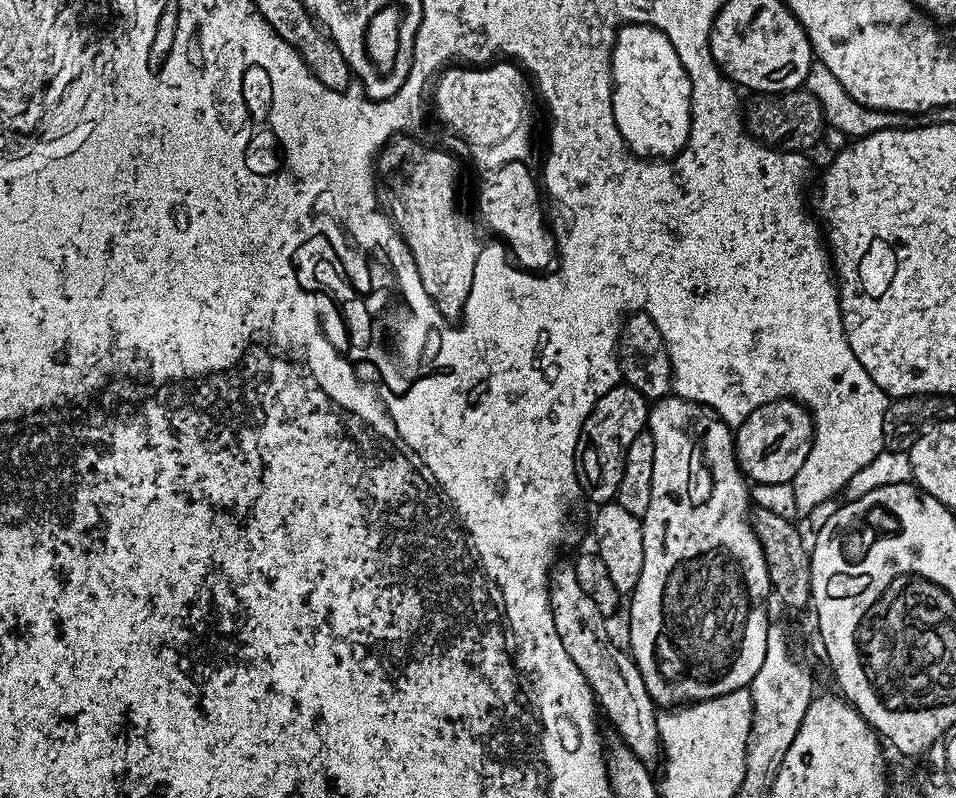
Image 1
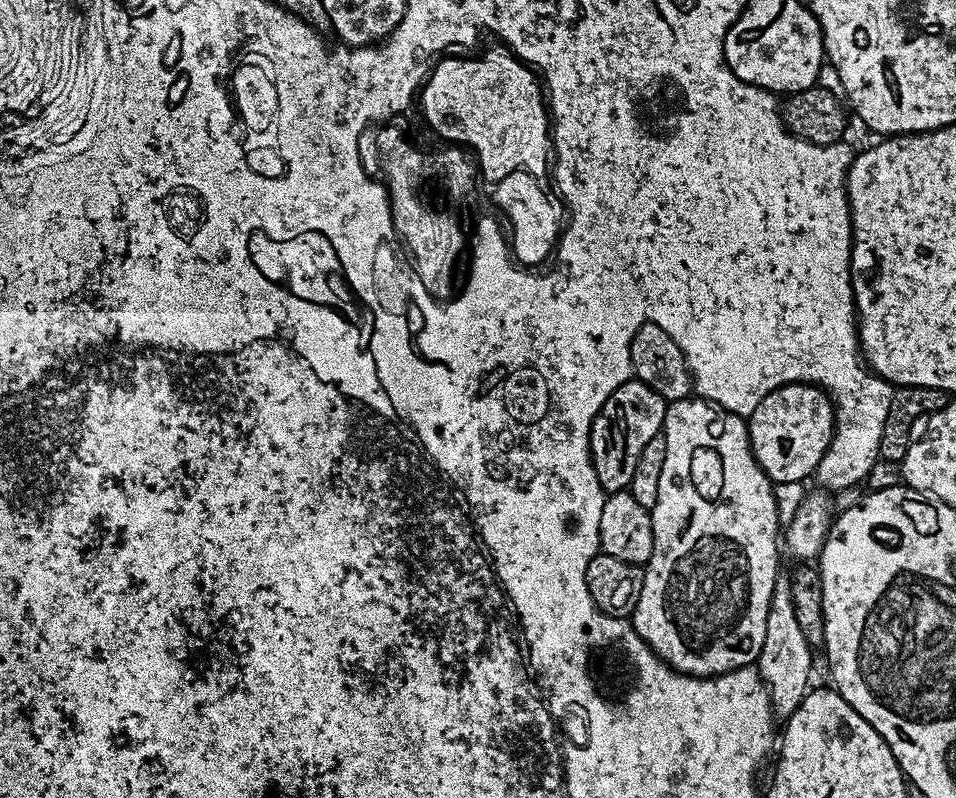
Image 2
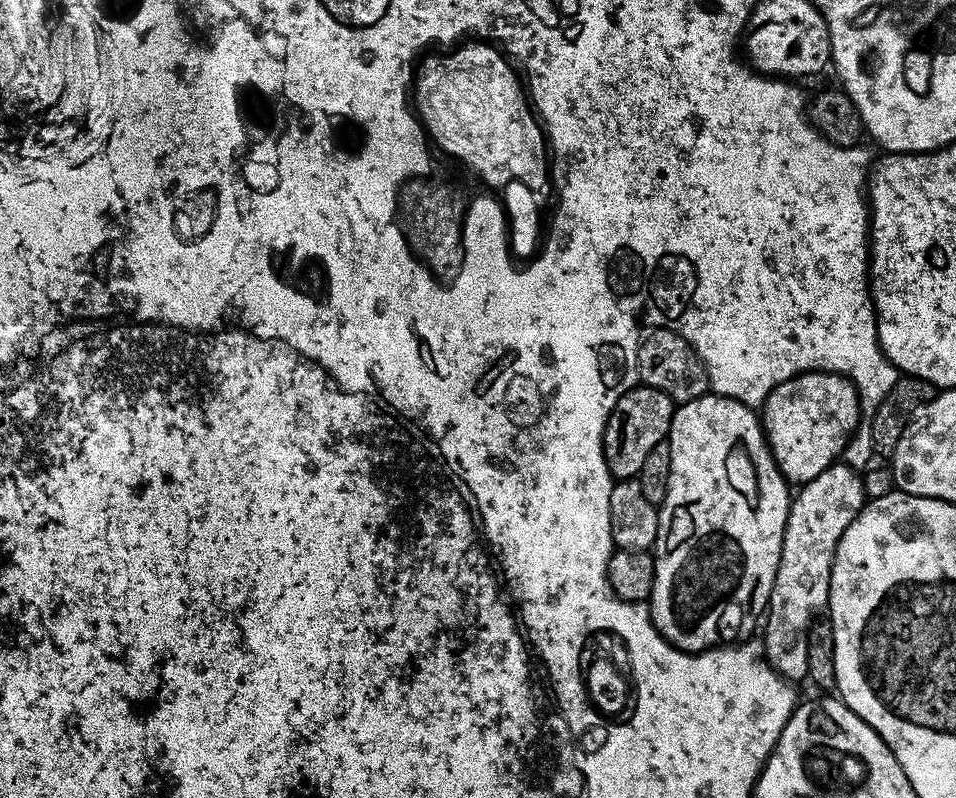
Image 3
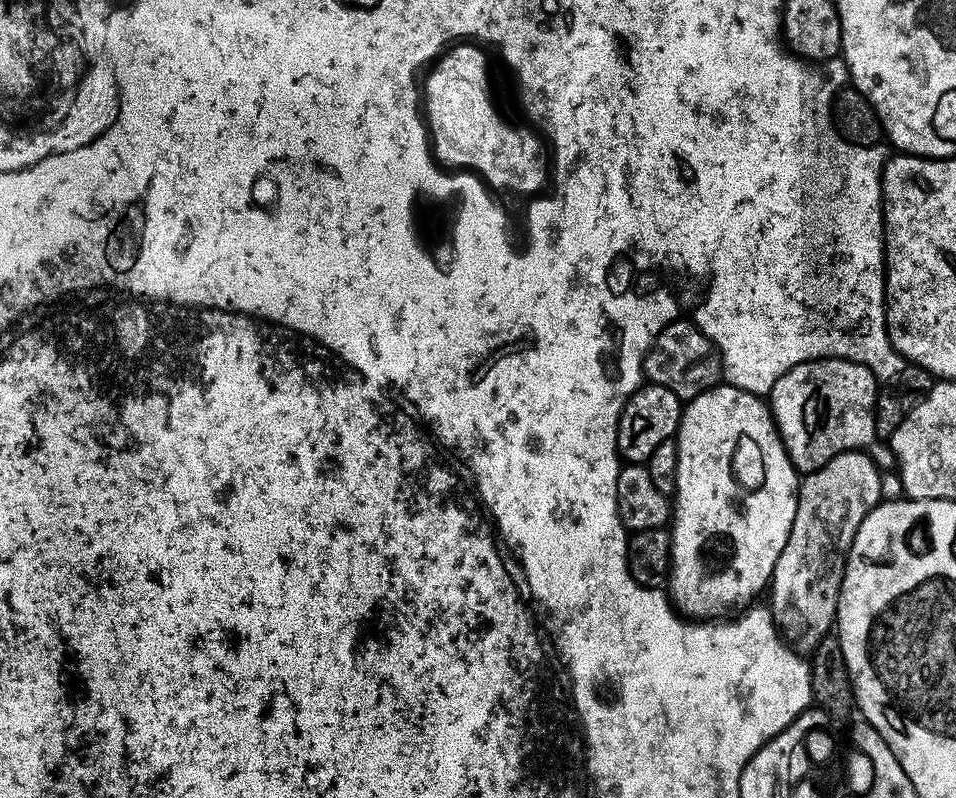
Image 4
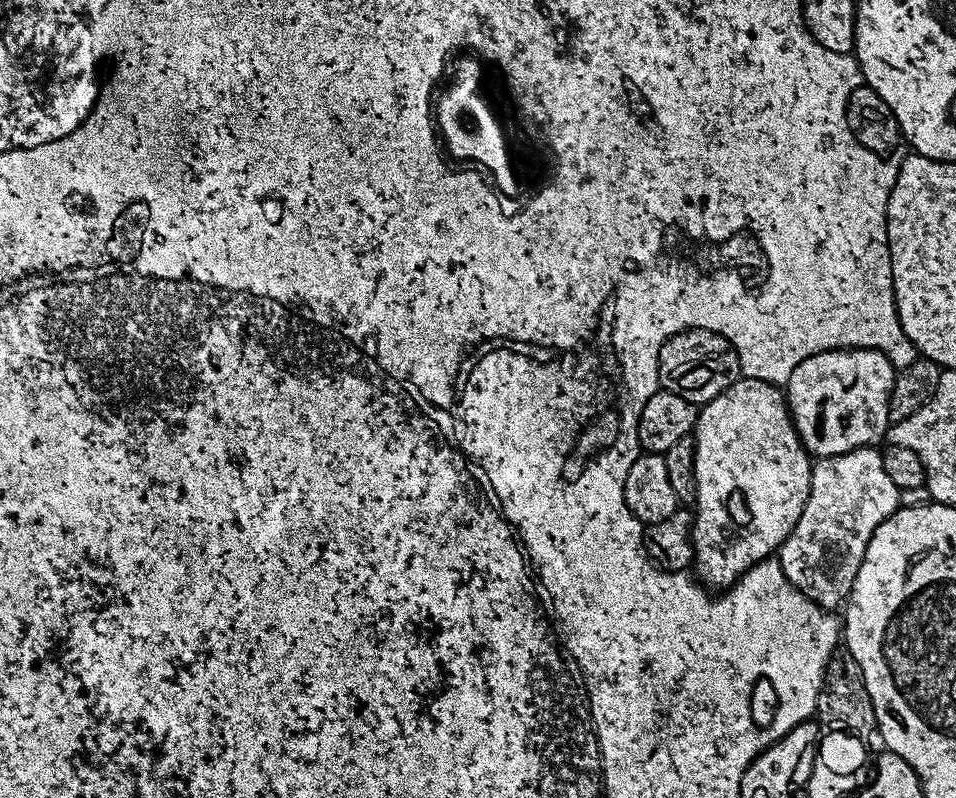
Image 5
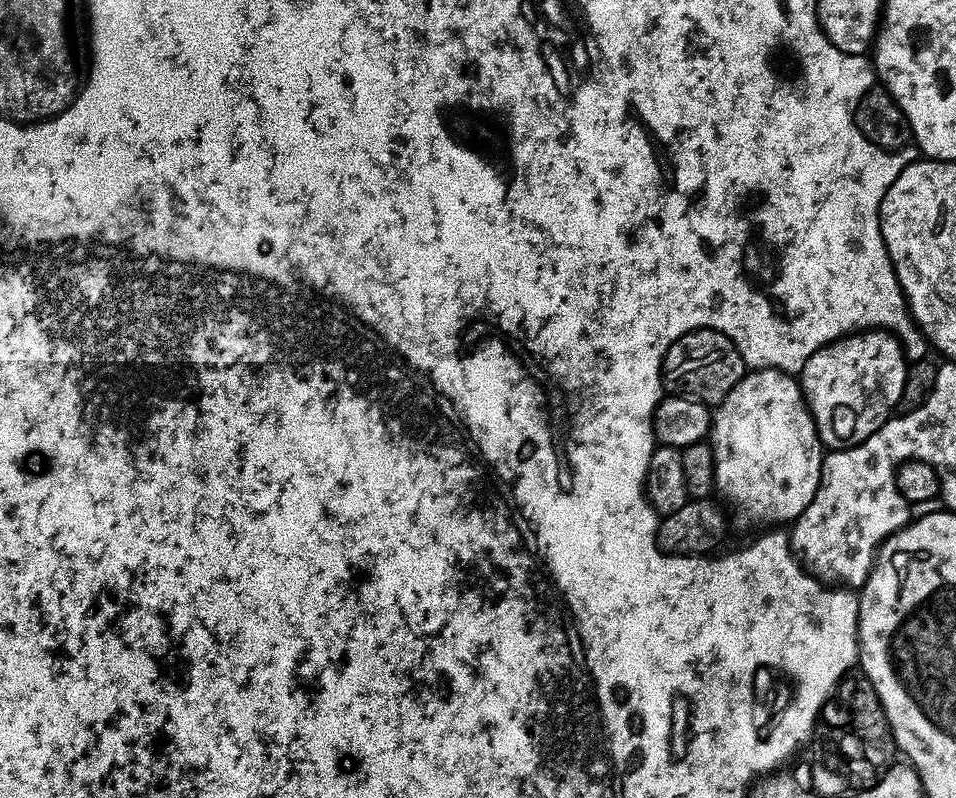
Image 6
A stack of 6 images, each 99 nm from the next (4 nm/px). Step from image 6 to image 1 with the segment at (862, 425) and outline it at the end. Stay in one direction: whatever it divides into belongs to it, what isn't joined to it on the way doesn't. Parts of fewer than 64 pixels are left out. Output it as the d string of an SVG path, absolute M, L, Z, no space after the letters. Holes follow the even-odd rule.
M796 400L766 402L734 428L736 462L741 472L753 485L791 485L793 478L802 470L802 462L812 456L814 425L812 416L803 404Z

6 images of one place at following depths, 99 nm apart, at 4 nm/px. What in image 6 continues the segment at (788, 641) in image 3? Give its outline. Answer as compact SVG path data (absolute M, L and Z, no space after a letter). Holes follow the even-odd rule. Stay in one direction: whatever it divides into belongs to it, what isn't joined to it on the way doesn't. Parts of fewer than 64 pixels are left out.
M856 444L853 448L842 448L839 450L832 450L824 457L824 465L822 466L822 474L818 482L818 490L814 494L814 502L810 502L810 506L806 506L806 510L794 521L790 528L790 543L792 551L796 553L801 564L804 565L807 571L811 572L813 576L825 581L835 582L840 586L863 586L868 581L868 575L872 572L872 565L876 563L876 554L881 544L884 543L888 537L894 535L905 524L909 523L910 505L906 498L902 498L902 494L896 485L896 470L897 465L888 465L888 456L884 456L884 464L888 468L884 468L884 464L880 464L880 460L872 460L872 448L868 448L868 456L860 456L860 452L864 452L861 444ZM864 464L880 464L880 468L864 468Z

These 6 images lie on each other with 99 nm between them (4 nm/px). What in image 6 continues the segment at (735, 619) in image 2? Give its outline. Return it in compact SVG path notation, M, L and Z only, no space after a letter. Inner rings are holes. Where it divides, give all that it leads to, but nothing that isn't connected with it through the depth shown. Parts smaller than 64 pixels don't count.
M777 368L745 371L734 390L730 390L715 409L710 443L714 450L715 491L721 492L742 515L761 520L764 526L784 526L784 523L796 521L806 506L814 502L826 449L820 442L812 411L804 398L804 389L793 373Z

